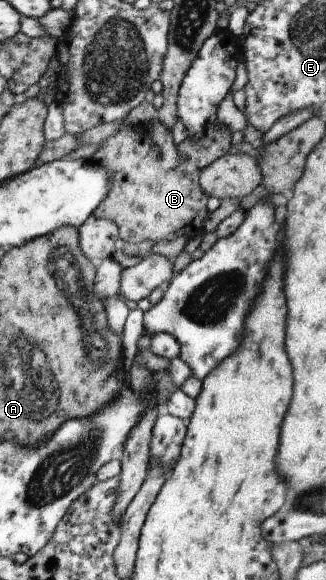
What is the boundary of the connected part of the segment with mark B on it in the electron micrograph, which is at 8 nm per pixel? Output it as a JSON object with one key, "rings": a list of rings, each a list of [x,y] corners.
{"rings":[[[147,122],[123,124],[115,134],[98,144],[97,149],[87,159],[92,162],[92,166],[106,169],[110,178],[110,191],[107,191],[91,215],[114,222],[121,243],[175,240],[181,235],[193,236],[196,232],[199,234],[203,220],[209,212],[205,209],[208,196],[198,187],[198,178],[202,168],[227,153],[231,145],[231,131],[227,131],[223,126],[217,128],[209,125],[196,139],[193,135],[185,137],[178,145],[174,145],[179,164],[173,169],[163,170],[160,166],[159,149],[151,141],[146,128]]]}

